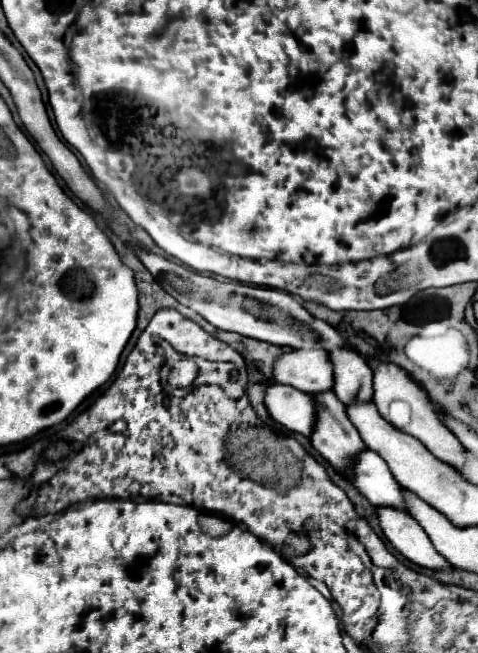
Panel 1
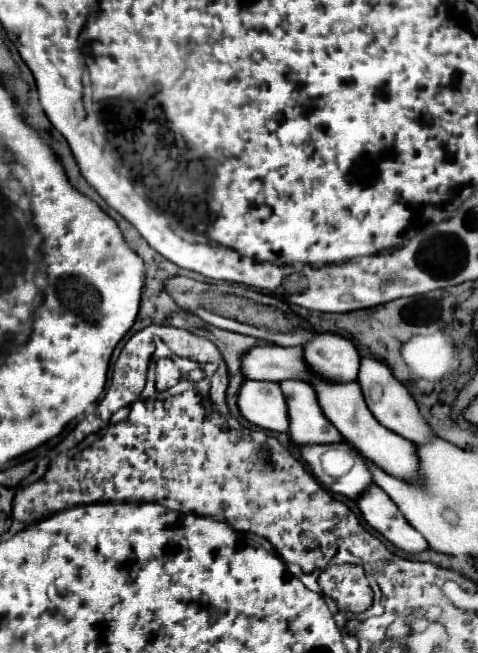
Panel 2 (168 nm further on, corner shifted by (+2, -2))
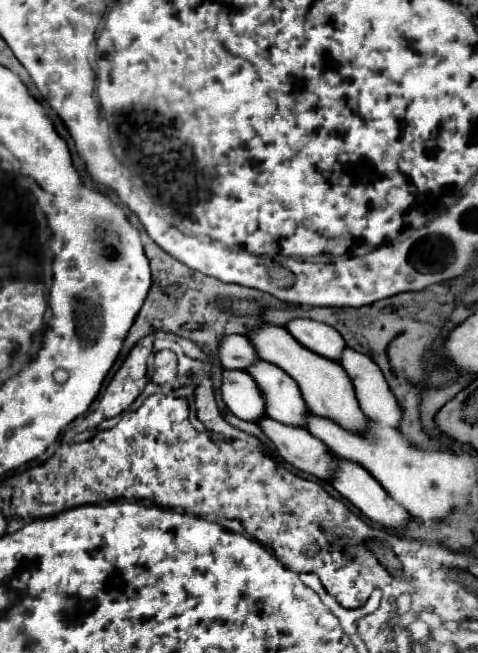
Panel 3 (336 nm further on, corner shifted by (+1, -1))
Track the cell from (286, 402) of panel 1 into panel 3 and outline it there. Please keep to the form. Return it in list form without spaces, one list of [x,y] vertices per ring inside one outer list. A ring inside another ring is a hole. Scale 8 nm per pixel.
[[[224,370],[222,398],[228,410],[246,422],[258,422],[266,418],[264,394],[248,372]]]

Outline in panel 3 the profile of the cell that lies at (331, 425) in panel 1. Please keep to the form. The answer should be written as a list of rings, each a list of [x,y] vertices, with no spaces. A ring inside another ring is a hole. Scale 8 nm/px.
[[[258,360],[246,372],[254,376],[258,386],[262,386],[262,394],[266,394],[266,410],[272,420],[296,428],[306,426],[310,410],[300,394],[298,384],[282,368]]]

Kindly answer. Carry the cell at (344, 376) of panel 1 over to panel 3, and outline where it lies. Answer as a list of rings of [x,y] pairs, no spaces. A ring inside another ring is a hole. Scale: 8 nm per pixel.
[[[296,318],[296,320],[288,322],[286,328],[308,350],[312,350],[312,352],[316,352],[316,354],[320,354],[320,356],[324,356],[328,360],[340,362],[342,352],[346,348],[346,342],[328,324],[308,320],[308,318]]]

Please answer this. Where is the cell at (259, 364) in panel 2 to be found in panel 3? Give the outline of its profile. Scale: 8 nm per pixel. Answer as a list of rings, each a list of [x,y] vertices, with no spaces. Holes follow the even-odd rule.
[[[230,336],[222,342],[220,362],[226,370],[248,370],[254,362],[258,362],[258,352],[246,336]]]

